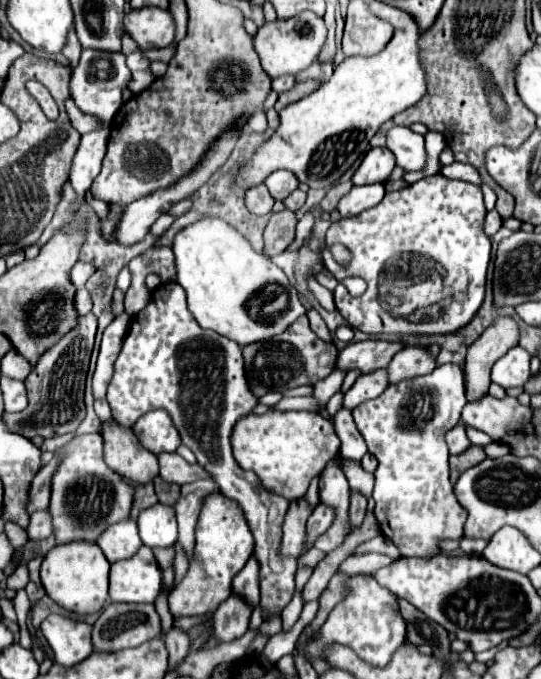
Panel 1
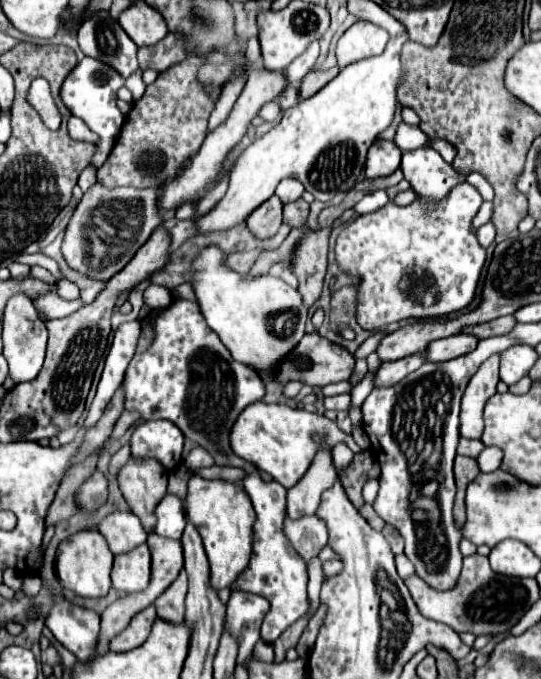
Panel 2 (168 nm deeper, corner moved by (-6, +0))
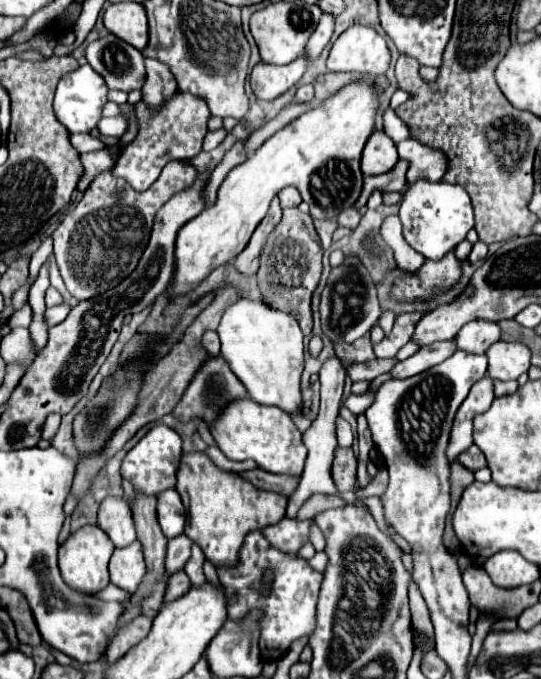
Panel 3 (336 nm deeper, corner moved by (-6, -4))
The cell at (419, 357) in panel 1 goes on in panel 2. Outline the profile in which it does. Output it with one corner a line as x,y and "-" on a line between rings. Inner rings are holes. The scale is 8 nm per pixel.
457,333
445,339
437,339
433,343
427,345
425,349
425,363
443,363
443,361
451,361
455,357
467,355
477,347
477,337
473,335
465,335
465,333

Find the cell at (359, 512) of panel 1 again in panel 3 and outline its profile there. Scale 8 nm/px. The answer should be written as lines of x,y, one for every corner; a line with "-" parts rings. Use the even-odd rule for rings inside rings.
345,447
335,449
331,477
333,477
333,483
339,493
353,491
353,485
357,481
357,457
355,457
353,449
345,449

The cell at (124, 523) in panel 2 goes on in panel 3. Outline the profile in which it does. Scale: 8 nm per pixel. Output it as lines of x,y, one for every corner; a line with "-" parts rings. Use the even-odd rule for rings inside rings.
105,497
99,505
99,527
109,535
115,547
131,545
137,539
131,503
125,497

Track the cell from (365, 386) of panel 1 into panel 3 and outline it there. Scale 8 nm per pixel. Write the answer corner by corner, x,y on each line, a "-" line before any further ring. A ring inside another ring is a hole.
455,339
431,343
431,345
427,345
427,347
421,347
413,357
397,363
391,373
393,373
393,377
399,377
399,379
413,377
413,375
417,375
417,373
427,371
427,369
433,367
433,365
439,365
441,361
445,361
447,357
451,357
455,351
457,351

